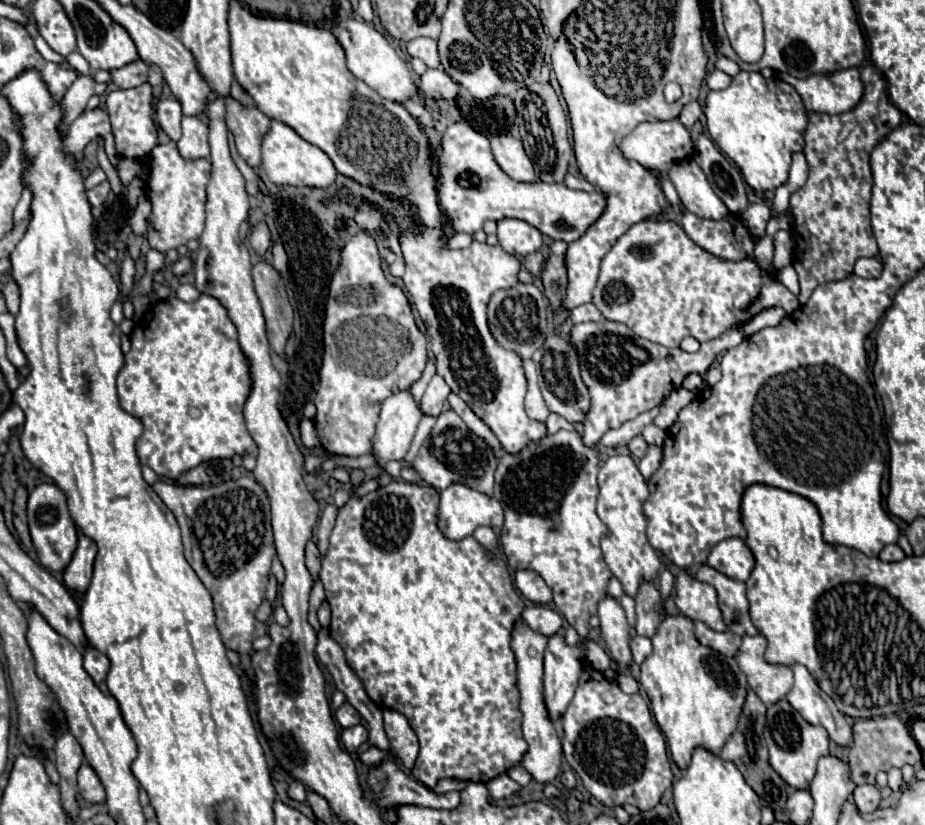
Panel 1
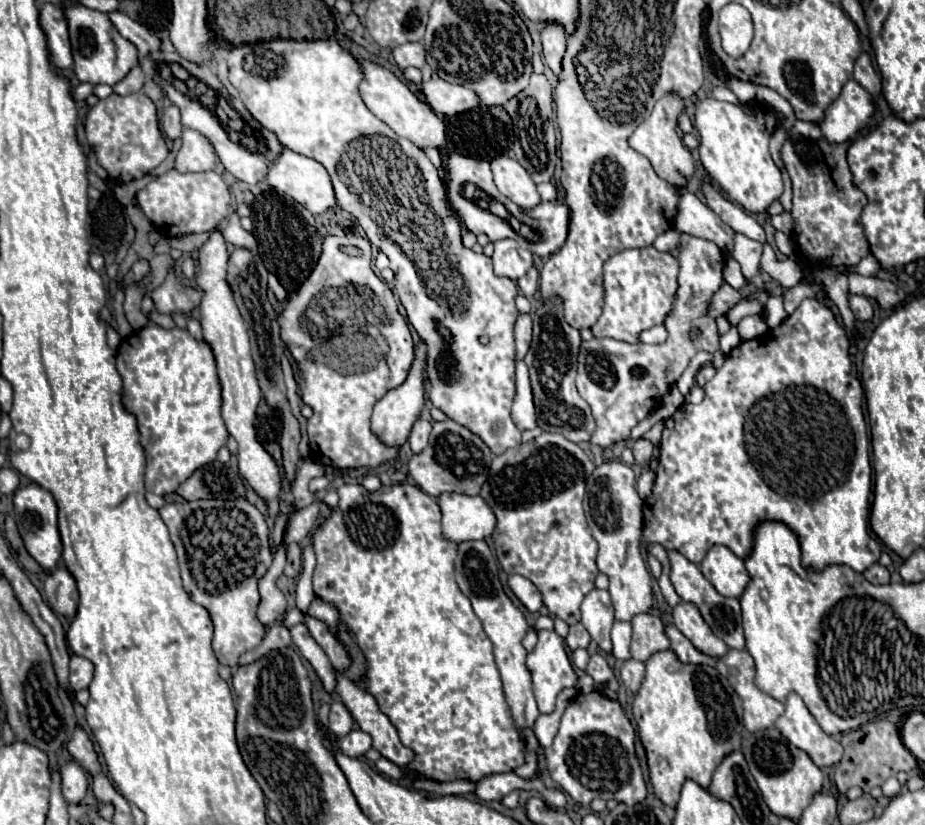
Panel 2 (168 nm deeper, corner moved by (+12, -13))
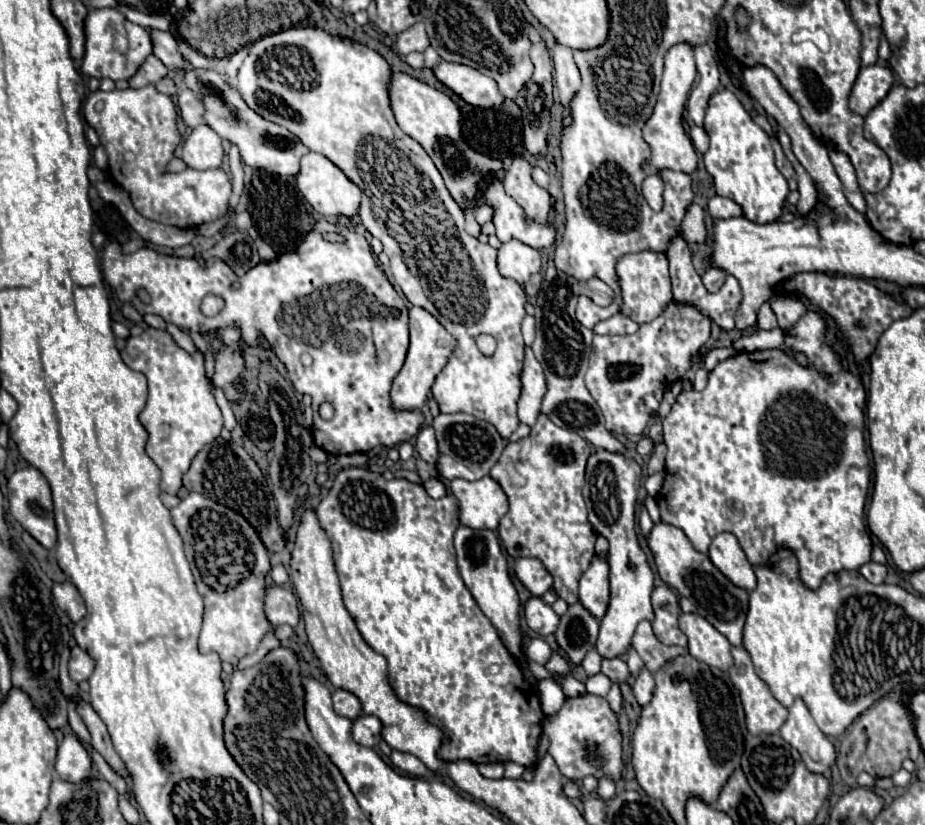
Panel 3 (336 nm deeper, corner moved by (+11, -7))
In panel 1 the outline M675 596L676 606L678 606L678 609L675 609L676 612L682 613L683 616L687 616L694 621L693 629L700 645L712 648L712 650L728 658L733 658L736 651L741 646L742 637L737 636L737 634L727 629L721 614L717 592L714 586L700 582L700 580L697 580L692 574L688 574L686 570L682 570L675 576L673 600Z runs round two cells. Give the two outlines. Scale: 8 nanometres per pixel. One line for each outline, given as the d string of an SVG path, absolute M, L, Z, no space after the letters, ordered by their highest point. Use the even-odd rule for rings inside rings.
M682 570L675 576L673 600L675 596L678 606L676 612L692 621L700 621L717 632L727 630L714 586L700 582L692 574Z
M694 621L693 629L700 645L712 648L712 650L715 650L728 658L733 658L736 651L741 646L742 637L730 632L728 629L717 632L700 621Z

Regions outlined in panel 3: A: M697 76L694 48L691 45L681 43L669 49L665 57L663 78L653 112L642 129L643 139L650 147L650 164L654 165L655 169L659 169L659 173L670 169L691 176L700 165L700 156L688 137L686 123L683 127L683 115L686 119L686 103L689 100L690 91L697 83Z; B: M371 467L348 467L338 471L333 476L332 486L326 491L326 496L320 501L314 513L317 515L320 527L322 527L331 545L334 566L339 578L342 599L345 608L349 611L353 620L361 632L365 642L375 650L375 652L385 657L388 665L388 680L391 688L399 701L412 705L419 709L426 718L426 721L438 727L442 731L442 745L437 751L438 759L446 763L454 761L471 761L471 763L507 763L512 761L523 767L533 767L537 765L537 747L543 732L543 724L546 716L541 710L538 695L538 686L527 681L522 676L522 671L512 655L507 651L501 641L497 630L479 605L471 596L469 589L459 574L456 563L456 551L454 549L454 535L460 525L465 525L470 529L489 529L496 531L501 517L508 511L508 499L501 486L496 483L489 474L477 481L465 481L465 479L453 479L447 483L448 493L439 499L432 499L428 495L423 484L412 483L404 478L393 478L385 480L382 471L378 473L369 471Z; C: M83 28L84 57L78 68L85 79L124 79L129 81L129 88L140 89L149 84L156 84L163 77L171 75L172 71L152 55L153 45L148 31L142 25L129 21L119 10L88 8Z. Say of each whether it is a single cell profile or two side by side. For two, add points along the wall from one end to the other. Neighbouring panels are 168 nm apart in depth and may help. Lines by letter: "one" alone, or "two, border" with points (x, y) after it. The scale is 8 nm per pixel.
A: one
B: two, border (448, 493), (456, 501), (457, 519), (460, 524)
C: two, border (151, 54), (141, 62), (136, 71), (127, 79)

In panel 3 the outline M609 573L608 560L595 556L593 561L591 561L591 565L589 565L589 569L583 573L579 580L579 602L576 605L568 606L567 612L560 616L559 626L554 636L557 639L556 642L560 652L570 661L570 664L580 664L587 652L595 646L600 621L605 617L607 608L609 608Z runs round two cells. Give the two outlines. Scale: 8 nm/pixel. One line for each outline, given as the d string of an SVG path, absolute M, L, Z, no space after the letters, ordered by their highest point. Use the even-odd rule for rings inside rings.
M594 557L579 580L579 602L598 622L605 617L610 601L610 567L608 560Z
M581 602L568 606L567 612L560 616L554 636L560 652L570 664L580 664L587 652L594 648L599 625L600 622L584 609Z

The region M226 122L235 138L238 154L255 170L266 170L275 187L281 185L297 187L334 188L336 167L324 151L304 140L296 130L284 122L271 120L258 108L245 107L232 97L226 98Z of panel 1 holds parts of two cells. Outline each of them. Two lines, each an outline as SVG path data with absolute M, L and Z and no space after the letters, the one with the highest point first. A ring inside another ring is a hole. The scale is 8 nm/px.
M232 97L226 98L226 122L235 138L238 154L252 169L260 170L261 143L269 130L271 119L258 108L245 107Z
M271 120L270 127L261 143L261 167L266 170L268 178L274 182L275 187L281 185L297 187L334 188L337 171L336 167L324 151L318 146L304 140L296 130L284 122Z

